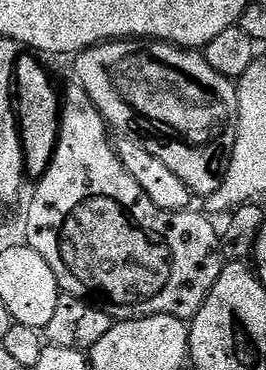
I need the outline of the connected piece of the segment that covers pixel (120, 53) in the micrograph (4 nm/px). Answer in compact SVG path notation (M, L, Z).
M118 38L87 47L76 55L75 61L73 70L85 89L84 97L93 101L93 107L104 116L110 131L143 144L151 156L163 160L187 184L190 195L208 196L221 187L229 153L237 139L237 88L207 64L204 53L174 46L172 42Z

